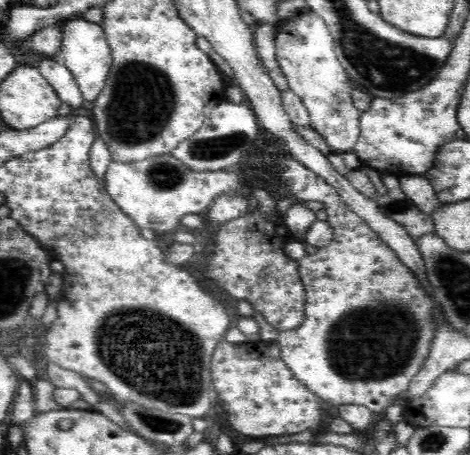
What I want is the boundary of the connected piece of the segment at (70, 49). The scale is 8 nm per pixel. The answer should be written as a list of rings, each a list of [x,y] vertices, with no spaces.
[[[70,18],[60,24],[62,29],[62,44],[59,58],[71,72],[80,87],[86,101],[92,103],[101,94],[106,85],[113,63],[111,48],[102,30],[102,25],[90,22],[84,18]]]

